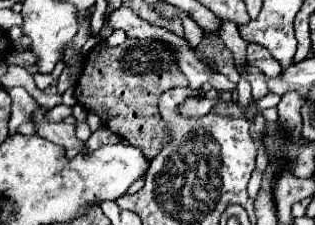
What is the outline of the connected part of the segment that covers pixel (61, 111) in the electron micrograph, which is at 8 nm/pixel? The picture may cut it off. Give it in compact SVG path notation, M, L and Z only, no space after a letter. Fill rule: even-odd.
M61 104L51 110L47 110L46 117L50 122L61 122L68 116L72 115L72 112L72 107Z

